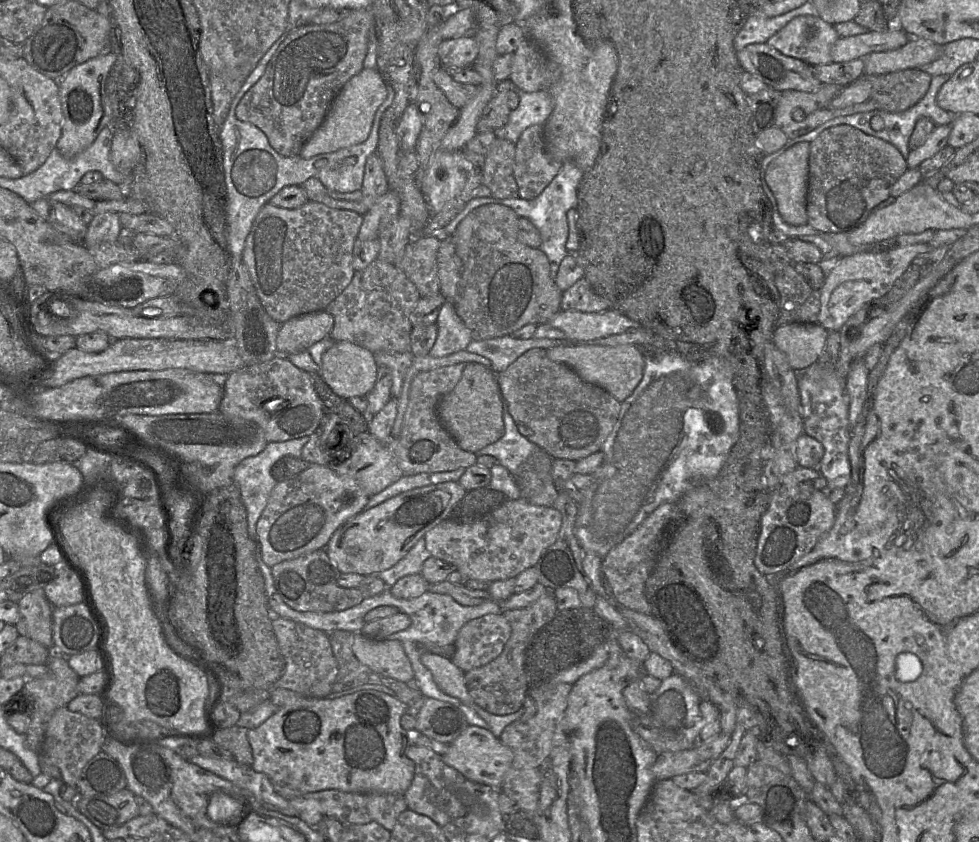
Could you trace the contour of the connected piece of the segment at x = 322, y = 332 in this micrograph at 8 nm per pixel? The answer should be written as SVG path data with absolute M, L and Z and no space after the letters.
M326 310L293 317L280 325L277 336L278 355L289 356L307 350L328 337L334 318Z

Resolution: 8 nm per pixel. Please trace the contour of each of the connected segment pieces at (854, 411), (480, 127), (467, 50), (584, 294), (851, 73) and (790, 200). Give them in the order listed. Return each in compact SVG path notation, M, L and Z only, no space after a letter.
M863 360L852 364L846 375L846 390L849 396L848 420L850 429L860 420L863 406L866 405L869 370Z
M510 79L497 83L496 92L484 108L478 123L476 133L494 131L508 123L510 108L508 107L508 93L515 90L515 85Z
M473 36L442 40L438 47L442 66L449 70L472 66L477 54L478 44Z
M583 277L563 291L560 308L563 311L602 312L611 309L610 302L597 295Z
M863 59L813 66L814 76L822 83L845 87L864 74Z
M800 142L774 159L766 169L765 180L773 192L783 220L794 226L804 225L807 216L810 142Z

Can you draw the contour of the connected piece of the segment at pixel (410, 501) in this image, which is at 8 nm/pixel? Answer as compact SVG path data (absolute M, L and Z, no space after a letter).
M458 481L431 484L402 492L348 519L332 535L326 552L341 573L378 574L401 560L429 530L450 516L466 490Z

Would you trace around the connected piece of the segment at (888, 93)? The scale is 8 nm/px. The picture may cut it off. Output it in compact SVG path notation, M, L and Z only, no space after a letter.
M916 68L900 70L884 75L867 75L867 79L872 85L870 99L873 99L878 104L877 110L899 113L913 107L926 95L932 76Z

